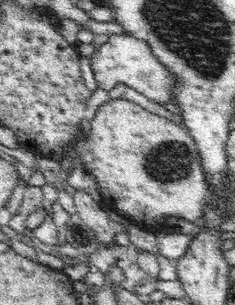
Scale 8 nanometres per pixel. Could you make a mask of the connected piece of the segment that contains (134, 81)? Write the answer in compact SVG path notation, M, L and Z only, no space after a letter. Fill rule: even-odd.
M133 34L110 35L110 39L98 49L98 53L92 55L90 61L92 61L94 77L98 81L96 87L111 90L120 89L120 85L127 85L142 93L142 97L146 97L150 105L166 105L166 102L170 103L173 99L173 89L176 88L177 83L174 82L170 69L154 55L145 41L134 37Z

